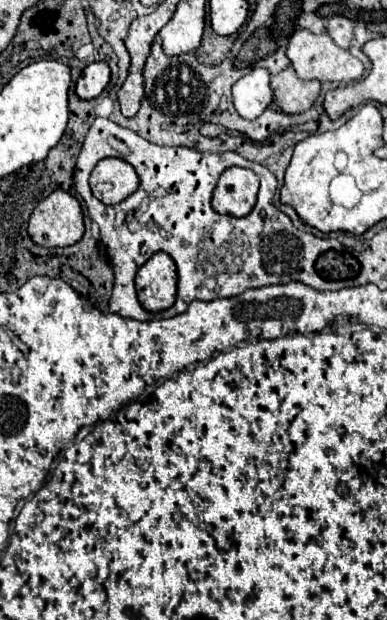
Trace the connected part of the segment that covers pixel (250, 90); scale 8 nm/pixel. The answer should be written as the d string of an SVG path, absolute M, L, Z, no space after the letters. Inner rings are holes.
M252 69L248 75L238 79L232 87L234 107L244 119L256 119L272 103L270 71Z

